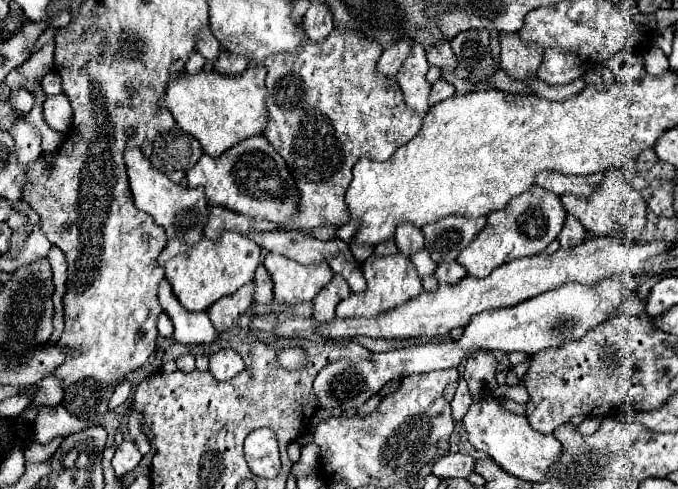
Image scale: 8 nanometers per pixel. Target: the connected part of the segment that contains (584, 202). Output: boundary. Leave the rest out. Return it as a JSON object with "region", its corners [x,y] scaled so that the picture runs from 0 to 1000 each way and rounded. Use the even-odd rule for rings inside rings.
{"region":[[[912,344],[891,348],[891,364],[876,389],[876,397],[864,405],[835,397],[826,409],[835,434],[850,442],[873,483],[900,483],[906,474],[935,474],[935,470],[947,470],[953,458],[953,413],[947,397],[920,372]]]}

